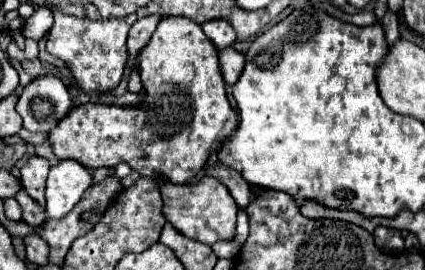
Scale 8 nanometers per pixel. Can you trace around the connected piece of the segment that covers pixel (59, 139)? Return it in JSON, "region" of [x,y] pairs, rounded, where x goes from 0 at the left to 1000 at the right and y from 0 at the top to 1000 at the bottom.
{"region":[[[388,63],[374,78],[351,167],[327,196],[322,263],[336,307],[336,374],[322,393],[242,389],[200,381],[172,396],[167,419],[139,448],[139,463],[115,493],[115,530],[134,589],[186,596],[205,626],[271,619],[294,596],[313,633],[360,663],[393,663],[412,685],[435,685],[464,656],[496,567],[515,559],[520,530],[558,478],[558,419],[544,404],[529,300],[515,263],[511,174],[482,137],[478,107],[431,63]]]}

